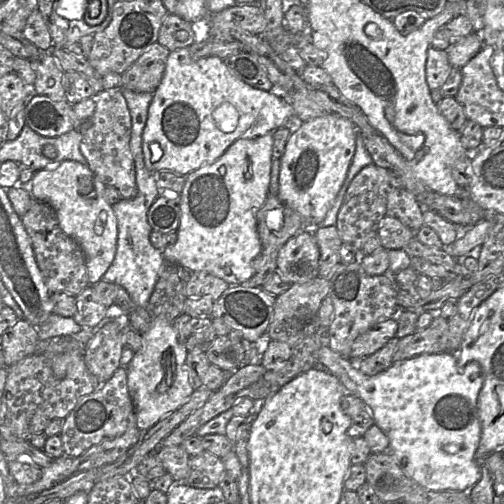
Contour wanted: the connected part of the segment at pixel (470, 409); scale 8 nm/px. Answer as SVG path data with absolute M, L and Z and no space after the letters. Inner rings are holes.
M328 346L316 352L316 359L338 378L346 393L359 397L369 406L374 423L389 440L389 452L409 478L431 491L466 492L478 482L480 468L476 463L476 452L481 438L478 398L483 386L483 371L478 362L471 361L461 368L451 353L421 354L394 363L375 376L368 376L357 368L356 362L342 357Z

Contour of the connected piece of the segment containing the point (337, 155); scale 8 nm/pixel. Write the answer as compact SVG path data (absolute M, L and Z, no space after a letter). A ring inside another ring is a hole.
M339 114L303 122L289 137L280 158L279 190L277 196L299 212L310 225L318 226L334 203L351 165L358 136L354 123Z

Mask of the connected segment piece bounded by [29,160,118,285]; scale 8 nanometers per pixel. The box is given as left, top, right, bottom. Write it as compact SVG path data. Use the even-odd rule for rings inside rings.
M65 160L36 171L30 182L29 193L32 198L48 203L55 211L63 232L80 245L85 255L89 284L94 285L102 279L117 251L117 218L112 205L105 199L106 185L87 164L73 160Z

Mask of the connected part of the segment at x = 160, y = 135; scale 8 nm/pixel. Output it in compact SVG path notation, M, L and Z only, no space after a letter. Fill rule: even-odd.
M188 48L171 51L163 78L153 93L142 134L145 167L153 172L170 171L182 176L215 162L239 138L273 133L294 115L293 107L281 97L253 88L234 76L217 56L194 59Z

